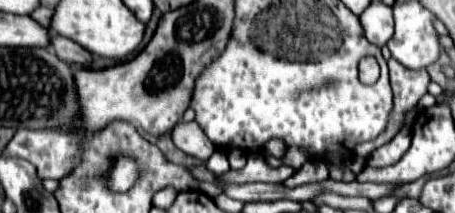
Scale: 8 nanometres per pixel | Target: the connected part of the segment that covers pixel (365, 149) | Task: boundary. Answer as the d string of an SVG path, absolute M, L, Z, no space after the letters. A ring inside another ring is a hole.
M389 59L389 75L391 75L391 87L393 87L393 97L395 97L391 119L387 123L387 129L377 139L355 147L355 153L359 157L369 157L375 149L389 143L401 131L407 111L417 107L419 99L427 93L427 87L431 83L429 73L425 69L411 71L395 59Z

